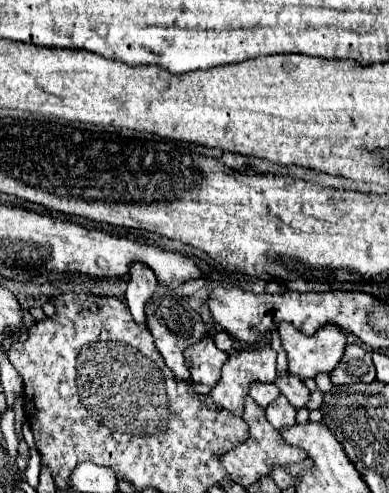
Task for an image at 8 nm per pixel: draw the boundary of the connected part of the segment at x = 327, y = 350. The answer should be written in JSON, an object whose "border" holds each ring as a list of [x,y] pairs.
{"border":[[[282,325],[278,335],[288,353],[288,371],[302,381],[314,379],[318,373],[332,373],[346,349],[346,333],[334,325],[320,329],[314,337],[298,333],[292,325]]]}

